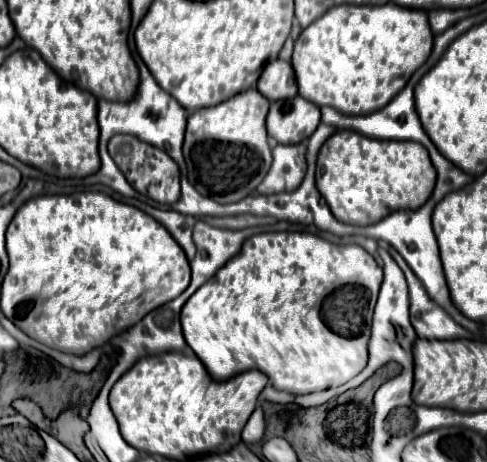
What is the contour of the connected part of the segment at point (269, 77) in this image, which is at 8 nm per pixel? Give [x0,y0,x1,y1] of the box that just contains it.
[258,60,298,102]

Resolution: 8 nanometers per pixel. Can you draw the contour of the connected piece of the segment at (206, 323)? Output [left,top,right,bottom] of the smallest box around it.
[182,232,382,392]

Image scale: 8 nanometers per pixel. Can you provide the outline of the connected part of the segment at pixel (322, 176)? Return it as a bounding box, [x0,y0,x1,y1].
[316,130,436,226]

